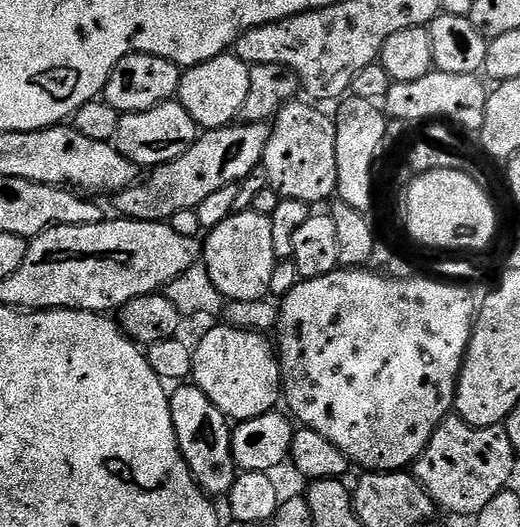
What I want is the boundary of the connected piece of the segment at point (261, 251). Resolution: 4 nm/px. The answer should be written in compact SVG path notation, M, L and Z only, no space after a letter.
M251 209L236 211L230 217L226 217L222 225L211 228L203 239L202 264L209 273L215 289L218 289L218 293L225 300L237 303L269 298L270 279L278 262L274 253L274 236L270 229L269 216Z

